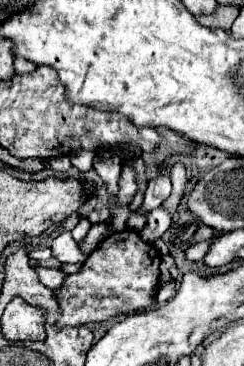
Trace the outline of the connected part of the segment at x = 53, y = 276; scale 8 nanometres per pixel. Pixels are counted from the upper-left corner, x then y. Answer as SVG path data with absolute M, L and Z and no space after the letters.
M36 268L36 272L38 272L42 284L48 286L48 288L52 288L52 290L60 288L62 282L64 282L64 278L68 278L66 272L62 272L62 270L52 270L52 268Z

